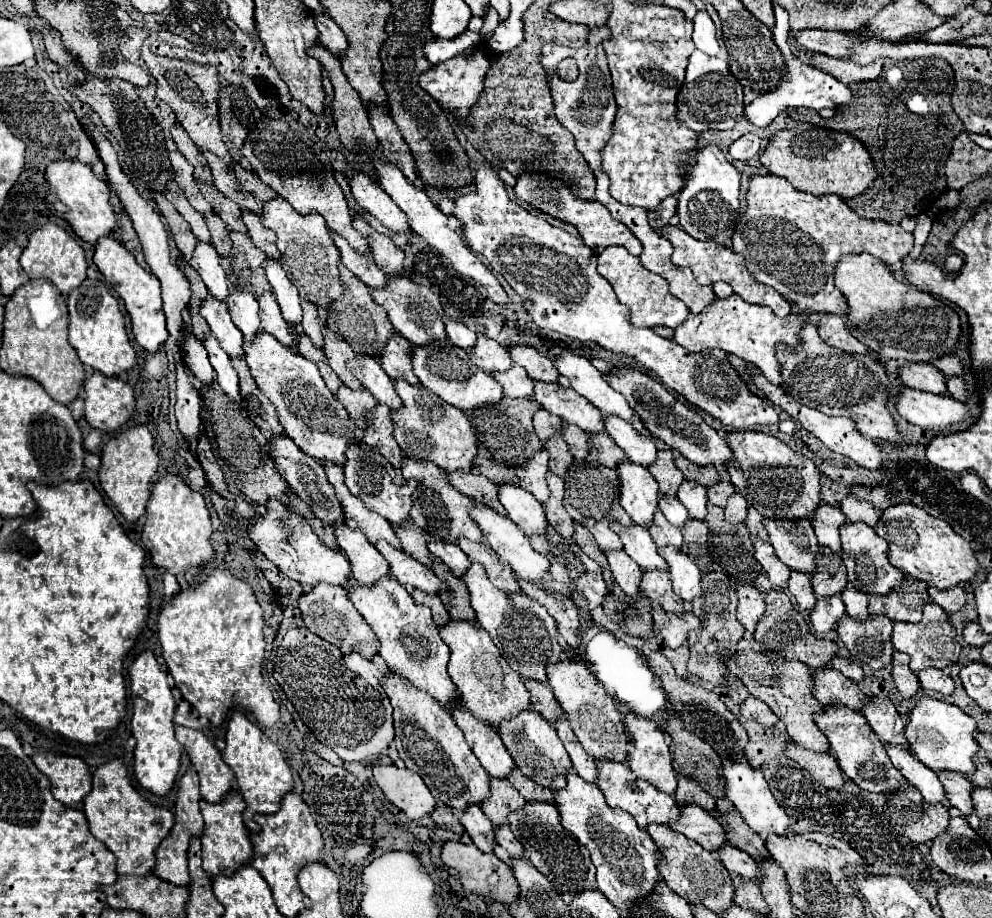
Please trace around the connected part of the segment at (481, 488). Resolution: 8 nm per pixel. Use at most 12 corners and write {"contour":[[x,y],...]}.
{"contour":[[445,472],[461,494],[479,498],[499,514],[497,484],[469,472]]}

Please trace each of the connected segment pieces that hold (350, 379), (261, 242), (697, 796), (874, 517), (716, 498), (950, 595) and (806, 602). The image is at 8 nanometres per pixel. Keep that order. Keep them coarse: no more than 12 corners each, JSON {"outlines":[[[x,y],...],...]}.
{"outlines":[[[323,328],[329,366],[345,386],[359,390],[361,382],[345,366],[355,352],[339,334]],[[243,210],[253,244],[279,260],[275,234],[259,222],[259,216]],[[677,774],[675,800],[715,812],[715,798],[693,780]],[[855,496],[841,500],[849,522],[871,528],[879,520],[873,504]],[[719,466],[719,482],[707,488],[711,504],[723,508],[735,492],[725,466]],[[929,586],[929,596],[947,614],[965,606],[963,586],[939,590]],[[791,570],[789,592],[799,610],[811,610],[817,598],[809,574]]]}

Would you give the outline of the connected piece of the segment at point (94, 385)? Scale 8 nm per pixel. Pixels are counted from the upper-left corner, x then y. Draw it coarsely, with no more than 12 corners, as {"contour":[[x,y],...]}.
{"contour":[[95,374],[85,382],[85,420],[117,432],[135,416],[133,388]]}

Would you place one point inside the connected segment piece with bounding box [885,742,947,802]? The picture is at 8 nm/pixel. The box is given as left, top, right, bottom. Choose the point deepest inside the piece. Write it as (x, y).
(918, 774)

